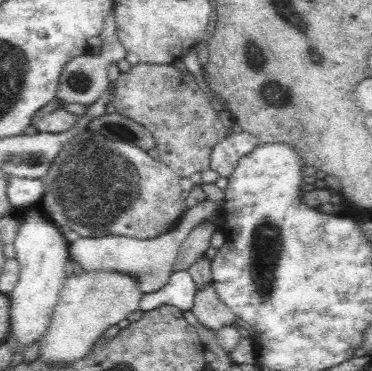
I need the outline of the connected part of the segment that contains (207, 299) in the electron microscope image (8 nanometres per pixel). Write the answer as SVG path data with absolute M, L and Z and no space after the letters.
M212 281L206 283L203 289L196 291L191 312L202 326L210 330L235 324L237 319L234 311L218 298Z

